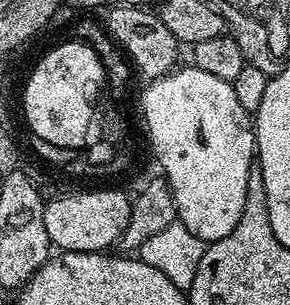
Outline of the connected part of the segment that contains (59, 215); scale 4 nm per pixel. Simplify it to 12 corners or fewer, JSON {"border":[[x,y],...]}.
{"border":[[117,188],[57,196],[43,226],[61,252],[105,252],[129,222]]}

